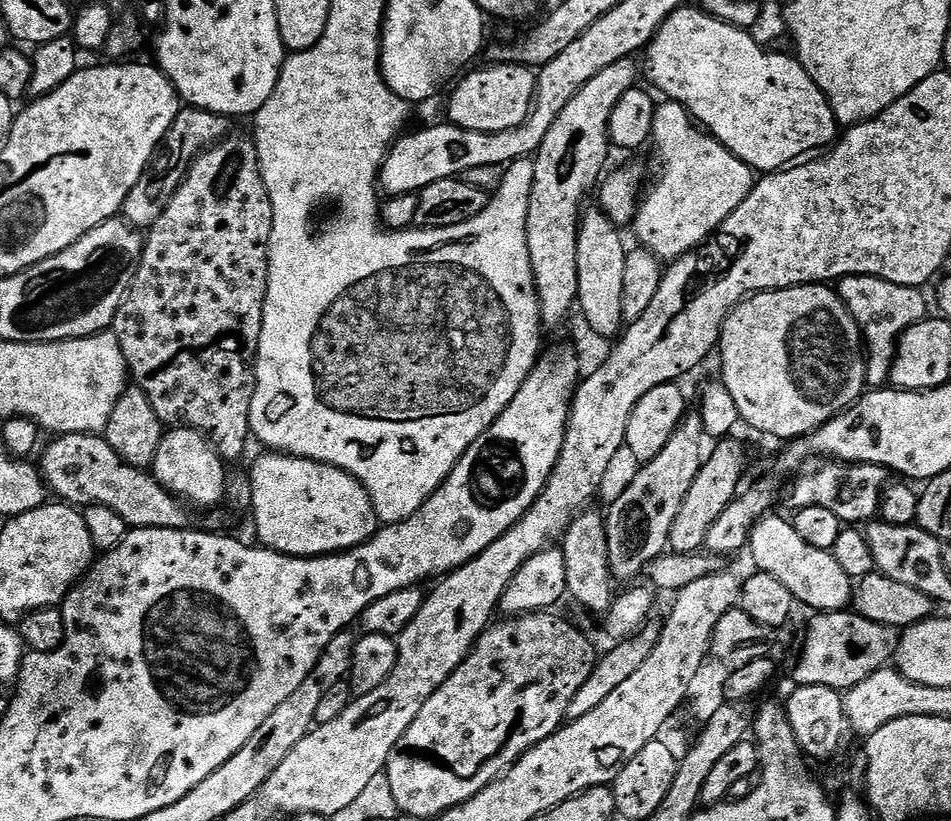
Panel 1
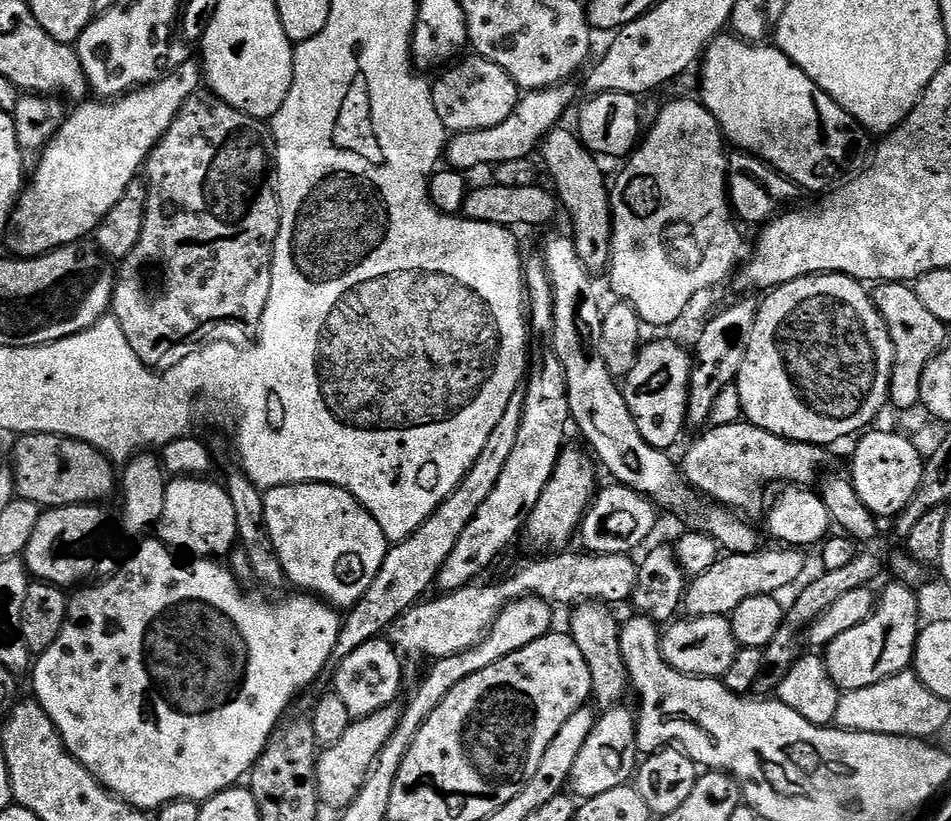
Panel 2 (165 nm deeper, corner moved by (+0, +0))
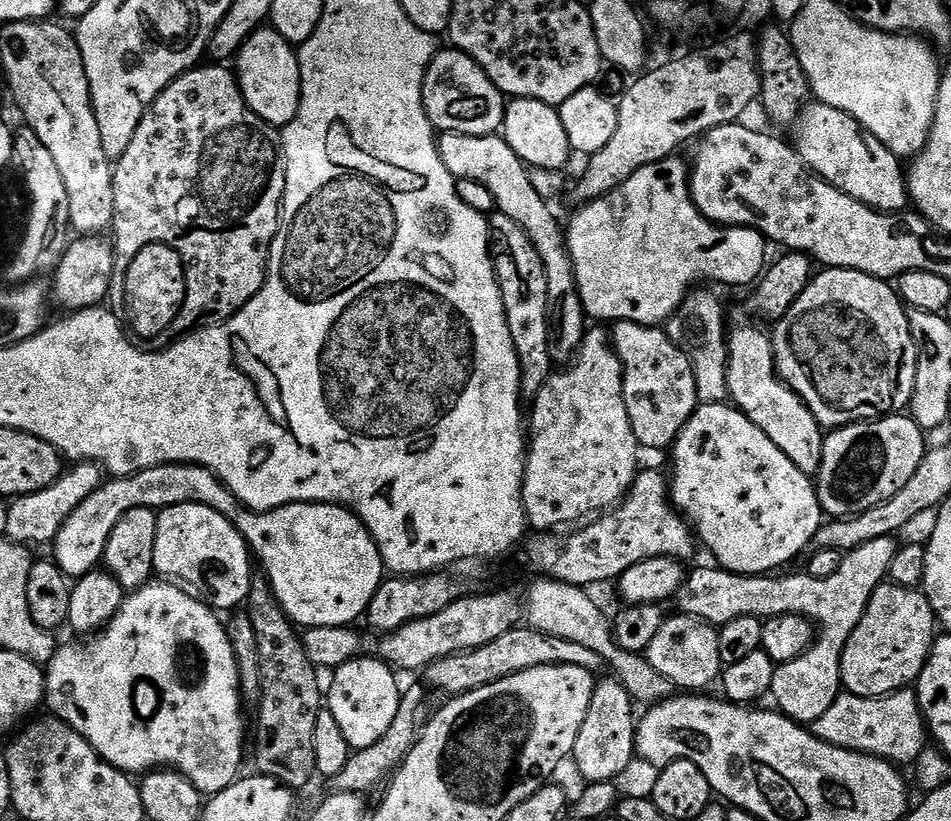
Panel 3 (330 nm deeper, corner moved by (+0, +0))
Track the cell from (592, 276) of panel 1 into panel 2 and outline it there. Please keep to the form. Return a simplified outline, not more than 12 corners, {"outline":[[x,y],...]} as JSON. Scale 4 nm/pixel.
{"outline":[[557,126],[542,153],[578,258],[612,257],[612,197],[601,161]]}

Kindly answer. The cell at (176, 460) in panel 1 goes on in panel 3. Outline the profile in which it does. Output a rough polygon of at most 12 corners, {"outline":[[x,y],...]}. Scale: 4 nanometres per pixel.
{"outline":[[197,504],[159,509],[157,577],[216,610],[247,601],[243,532]]}

